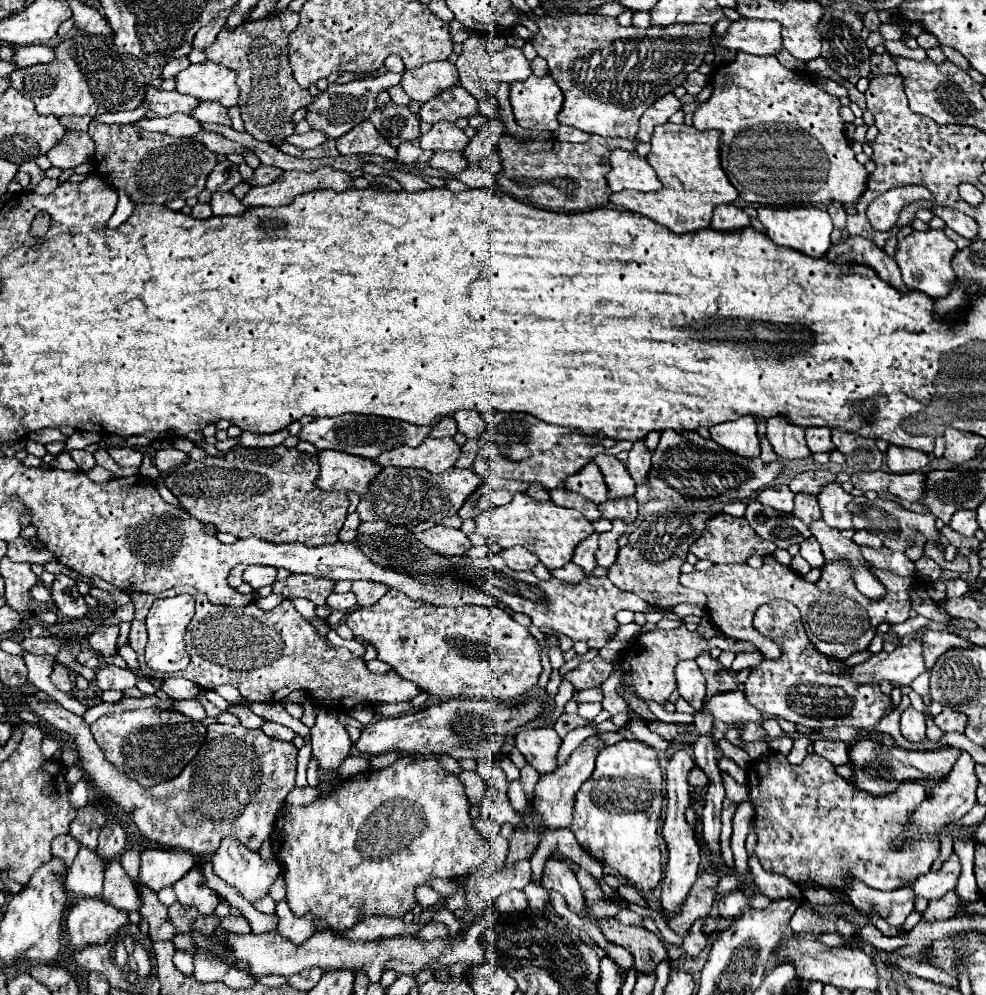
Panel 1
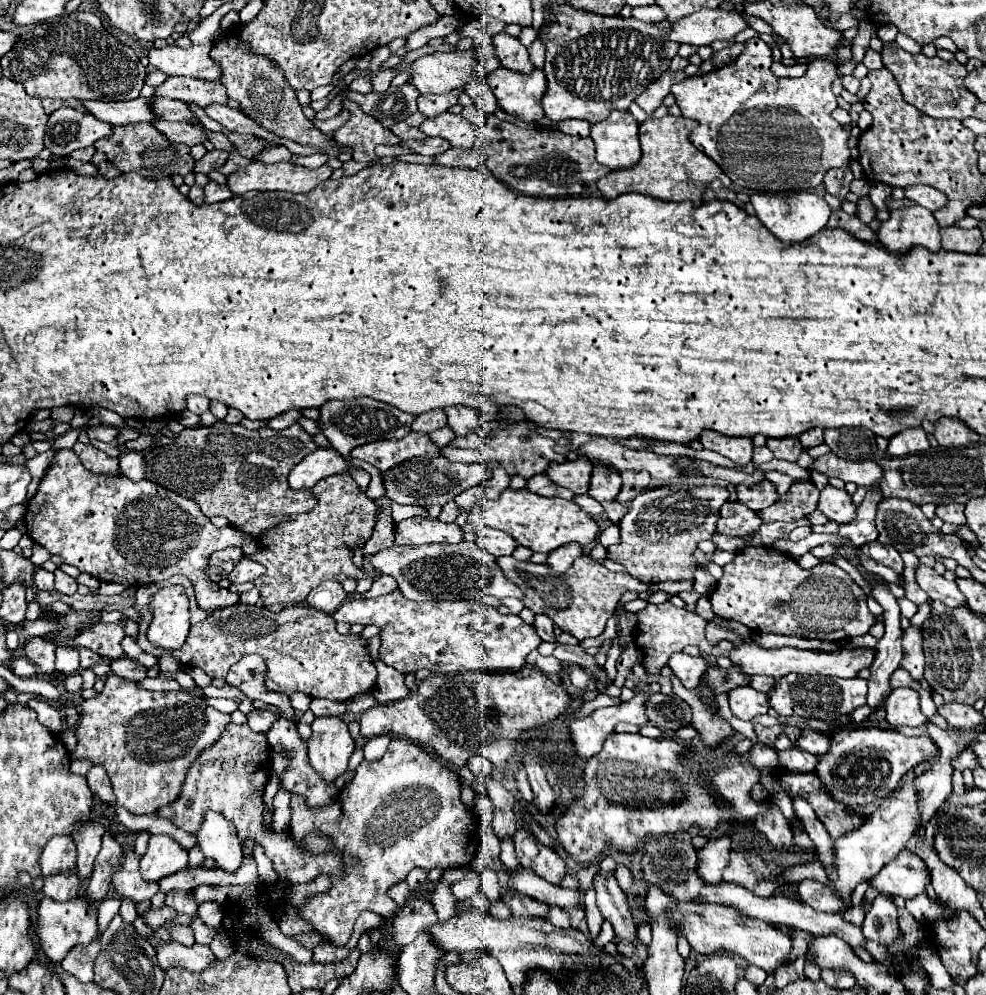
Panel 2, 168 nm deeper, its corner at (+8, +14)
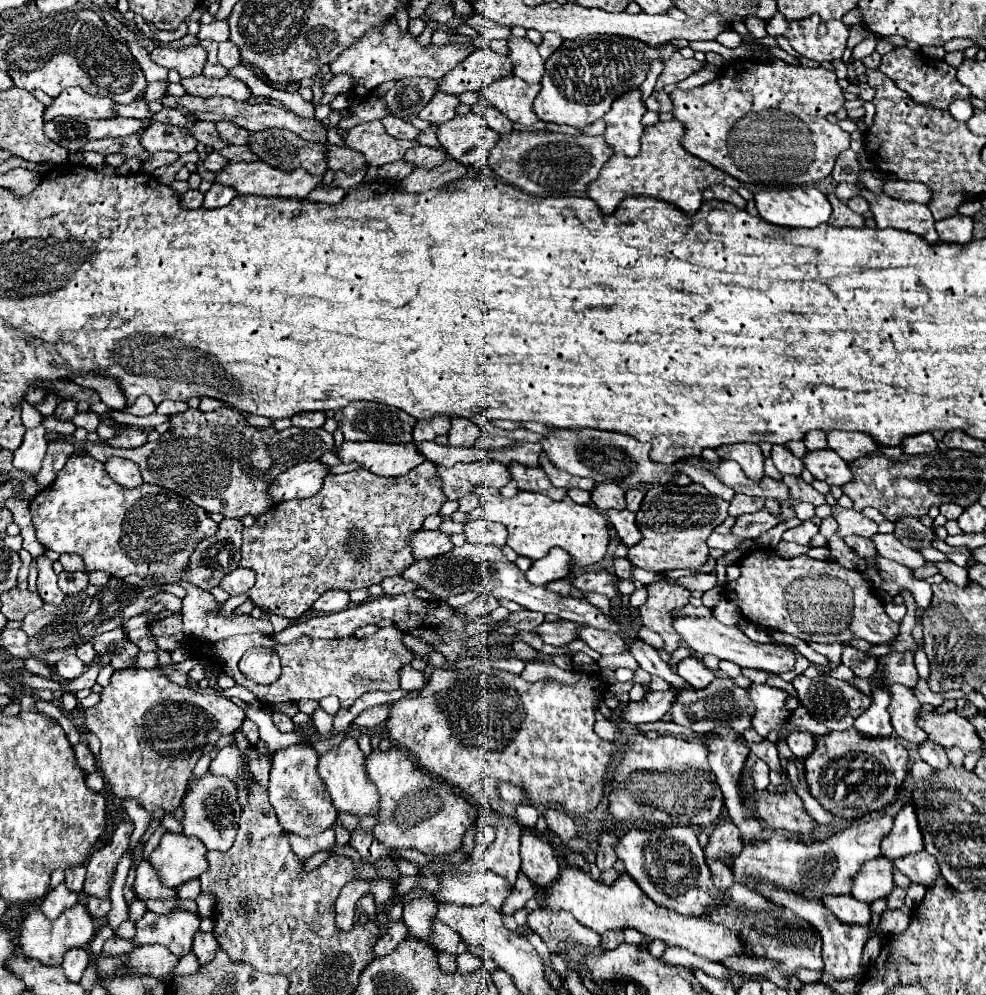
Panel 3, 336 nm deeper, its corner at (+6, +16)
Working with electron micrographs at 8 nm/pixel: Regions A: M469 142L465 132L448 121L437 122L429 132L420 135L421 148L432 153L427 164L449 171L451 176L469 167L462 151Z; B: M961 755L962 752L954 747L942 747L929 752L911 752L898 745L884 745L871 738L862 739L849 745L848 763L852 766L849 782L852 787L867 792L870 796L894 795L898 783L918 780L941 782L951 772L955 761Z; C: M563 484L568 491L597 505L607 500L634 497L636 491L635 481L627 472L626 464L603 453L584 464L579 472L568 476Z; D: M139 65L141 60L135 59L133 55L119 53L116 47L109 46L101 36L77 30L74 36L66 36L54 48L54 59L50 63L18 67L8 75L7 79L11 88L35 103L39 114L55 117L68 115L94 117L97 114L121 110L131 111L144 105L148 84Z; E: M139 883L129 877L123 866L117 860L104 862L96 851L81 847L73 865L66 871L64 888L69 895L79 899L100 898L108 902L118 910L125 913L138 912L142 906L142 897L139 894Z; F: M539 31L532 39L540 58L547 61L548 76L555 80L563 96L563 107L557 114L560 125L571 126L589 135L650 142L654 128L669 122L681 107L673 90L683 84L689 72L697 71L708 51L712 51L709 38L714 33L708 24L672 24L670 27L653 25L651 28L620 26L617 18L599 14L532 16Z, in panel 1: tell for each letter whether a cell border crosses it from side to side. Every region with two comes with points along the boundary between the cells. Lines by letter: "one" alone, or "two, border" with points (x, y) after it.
A: two, border (461, 151), (439, 149), (432, 153)
B: one
C: two, border (594, 460), (606, 486), (608, 499)
D: one
E: two, border (106, 863), (103, 873), (102, 898)
F: two, border (670, 93), (657, 99), (640, 116), (638, 119), (639, 127), (635, 136), (636, 140)

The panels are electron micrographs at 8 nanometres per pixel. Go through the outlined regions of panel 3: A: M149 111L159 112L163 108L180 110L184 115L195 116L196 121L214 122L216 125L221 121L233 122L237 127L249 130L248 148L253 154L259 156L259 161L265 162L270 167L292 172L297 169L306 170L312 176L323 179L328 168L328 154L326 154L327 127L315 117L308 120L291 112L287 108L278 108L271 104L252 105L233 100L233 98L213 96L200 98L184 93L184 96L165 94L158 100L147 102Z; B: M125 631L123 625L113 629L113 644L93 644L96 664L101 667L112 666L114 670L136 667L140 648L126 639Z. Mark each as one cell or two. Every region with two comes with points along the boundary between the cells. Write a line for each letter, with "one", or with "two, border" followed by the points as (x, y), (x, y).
A: two, border (249, 132), (263, 130), (268, 127), (285, 128), (296, 132), (303, 138), (323, 143)
B: one

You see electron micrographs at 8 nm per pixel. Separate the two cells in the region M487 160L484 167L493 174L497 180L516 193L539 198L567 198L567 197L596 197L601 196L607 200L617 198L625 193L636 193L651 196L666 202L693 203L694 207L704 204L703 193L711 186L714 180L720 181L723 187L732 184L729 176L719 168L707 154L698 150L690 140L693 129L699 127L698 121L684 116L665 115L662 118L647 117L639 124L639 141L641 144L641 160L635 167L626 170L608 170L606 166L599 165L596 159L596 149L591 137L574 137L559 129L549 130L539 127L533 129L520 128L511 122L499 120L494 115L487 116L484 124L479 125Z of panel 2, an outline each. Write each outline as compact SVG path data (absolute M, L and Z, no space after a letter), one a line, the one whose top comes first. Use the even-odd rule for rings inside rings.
M494 115L487 116L479 127L487 154L483 168L507 188L539 198L599 196L597 182L610 170L597 162L591 137L574 137L553 128L528 130Z
M665 115L662 118L647 117L643 123L639 124L638 131L642 151L641 160L635 167L626 168L626 170L612 170L607 176L600 178L597 182L599 196L612 200L625 193L636 193L666 202L689 201L693 203L694 207L699 207L704 204L703 193L714 180L720 181L723 187L731 186L732 181L729 176L707 154L698 150L691 142L690 135L693 133L693 129L697 127L699 127L698 121L685 118L682 115Z

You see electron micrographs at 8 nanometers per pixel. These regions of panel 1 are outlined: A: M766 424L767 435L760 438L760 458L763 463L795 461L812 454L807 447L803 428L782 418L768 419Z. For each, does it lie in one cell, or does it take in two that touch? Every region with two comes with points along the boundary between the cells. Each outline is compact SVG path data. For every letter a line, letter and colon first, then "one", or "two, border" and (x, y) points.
A: two, border (765, 436), (774, 453), (780, 459)

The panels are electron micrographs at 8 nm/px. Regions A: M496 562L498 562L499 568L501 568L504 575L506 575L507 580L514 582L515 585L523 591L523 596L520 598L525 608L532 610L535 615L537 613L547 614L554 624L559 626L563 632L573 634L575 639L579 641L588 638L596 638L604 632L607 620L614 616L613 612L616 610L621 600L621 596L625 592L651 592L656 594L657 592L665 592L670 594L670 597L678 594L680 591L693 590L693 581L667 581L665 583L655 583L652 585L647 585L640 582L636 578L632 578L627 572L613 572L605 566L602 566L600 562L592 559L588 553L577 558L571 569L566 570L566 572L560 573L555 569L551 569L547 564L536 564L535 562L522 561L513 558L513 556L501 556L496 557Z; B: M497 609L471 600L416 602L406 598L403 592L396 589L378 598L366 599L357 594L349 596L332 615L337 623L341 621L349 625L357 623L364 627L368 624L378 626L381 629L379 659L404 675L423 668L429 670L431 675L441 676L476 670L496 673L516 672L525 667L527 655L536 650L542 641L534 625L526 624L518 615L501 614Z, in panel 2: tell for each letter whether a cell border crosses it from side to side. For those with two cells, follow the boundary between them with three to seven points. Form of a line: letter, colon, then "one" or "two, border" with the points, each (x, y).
A: one
B: one

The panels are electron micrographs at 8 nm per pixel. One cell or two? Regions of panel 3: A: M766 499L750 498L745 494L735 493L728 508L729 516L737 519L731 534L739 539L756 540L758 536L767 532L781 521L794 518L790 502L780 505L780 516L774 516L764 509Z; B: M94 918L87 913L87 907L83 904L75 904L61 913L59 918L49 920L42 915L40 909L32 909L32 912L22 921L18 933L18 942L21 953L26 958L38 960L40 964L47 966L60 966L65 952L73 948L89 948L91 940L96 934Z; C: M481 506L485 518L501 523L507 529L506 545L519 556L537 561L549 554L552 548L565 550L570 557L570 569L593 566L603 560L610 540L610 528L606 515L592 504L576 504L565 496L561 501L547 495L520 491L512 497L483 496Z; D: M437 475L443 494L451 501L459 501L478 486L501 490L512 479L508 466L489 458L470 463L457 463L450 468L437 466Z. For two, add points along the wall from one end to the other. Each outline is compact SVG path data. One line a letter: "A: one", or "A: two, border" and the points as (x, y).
A: two, border (763, 509), (741, 514), (735, 518)
B: one
C: one
D: one

